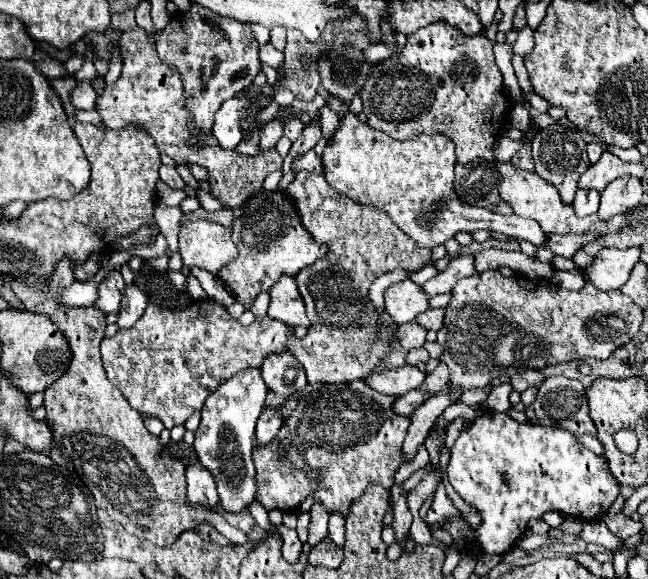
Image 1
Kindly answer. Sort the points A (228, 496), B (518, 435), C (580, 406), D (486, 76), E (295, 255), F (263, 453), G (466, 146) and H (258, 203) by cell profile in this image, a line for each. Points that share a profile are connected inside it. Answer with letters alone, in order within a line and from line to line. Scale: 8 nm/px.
A
B
C
D G
E H
F

